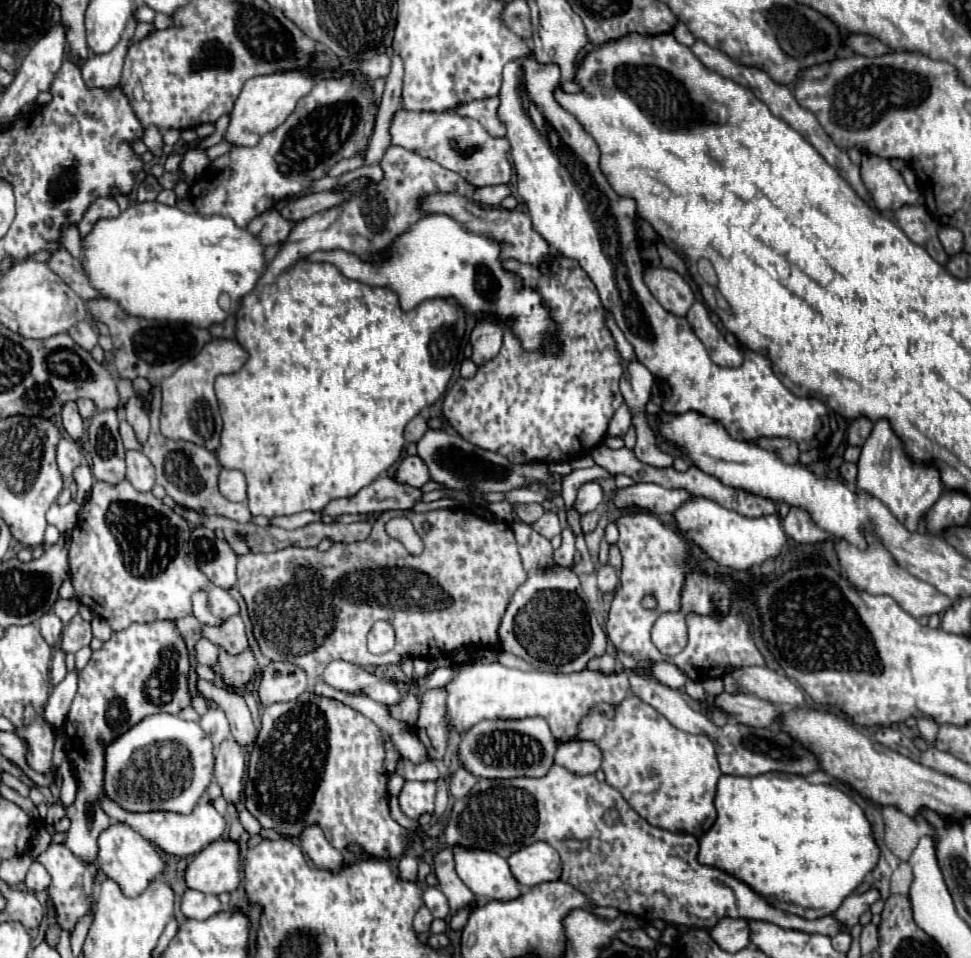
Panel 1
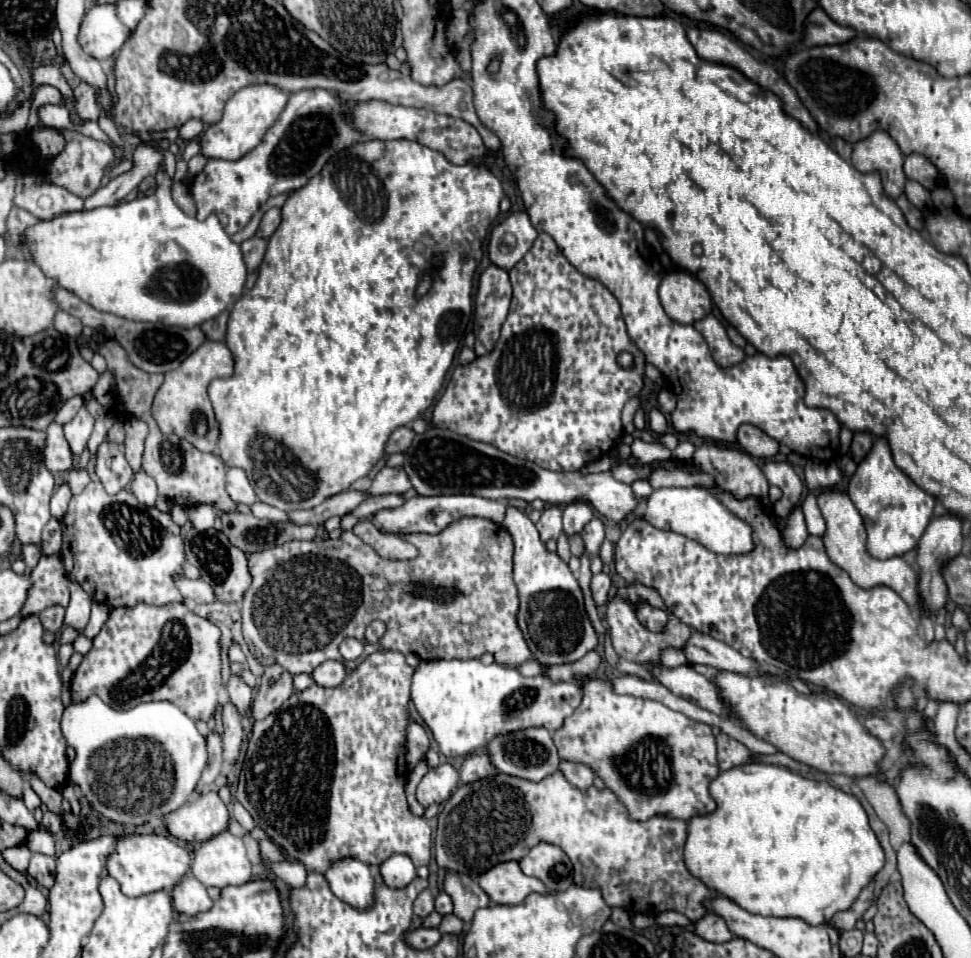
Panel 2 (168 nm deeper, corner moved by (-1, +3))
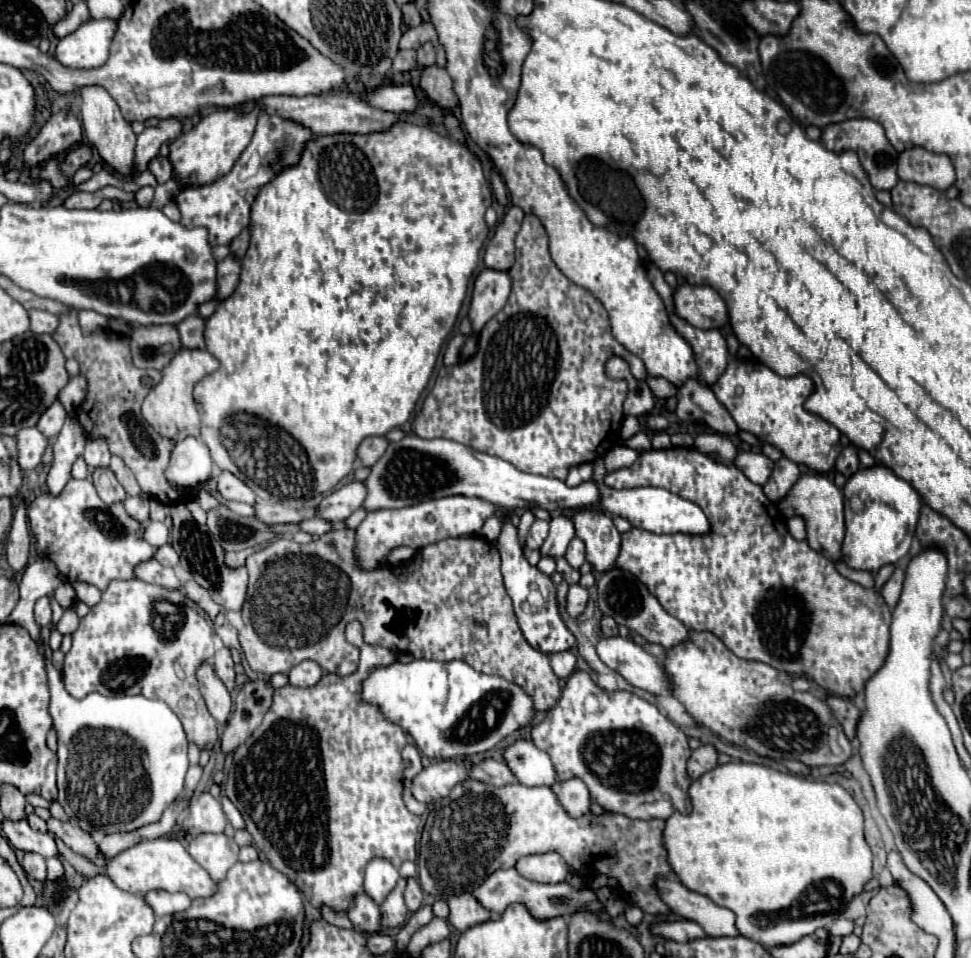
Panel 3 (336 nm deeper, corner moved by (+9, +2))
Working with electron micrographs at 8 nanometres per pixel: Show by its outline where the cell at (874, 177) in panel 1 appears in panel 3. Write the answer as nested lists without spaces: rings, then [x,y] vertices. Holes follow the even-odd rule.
[[[849,119],[837,125],[829,125],[823,129],[823,145],[829,149],[851,149],[859,155],[861,165],[865,167],[869,181],[875,191],[891,191],[899,177],[897,177],[897,151],[885,137],[883,127],[871,119]]]

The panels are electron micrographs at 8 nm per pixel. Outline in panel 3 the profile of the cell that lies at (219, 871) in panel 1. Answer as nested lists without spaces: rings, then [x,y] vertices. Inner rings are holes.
[[[225,833],[197,835],[189,843],[189,855],[209,871],[213,881],[223,881],[229,867],[239,859],[239,845]]]

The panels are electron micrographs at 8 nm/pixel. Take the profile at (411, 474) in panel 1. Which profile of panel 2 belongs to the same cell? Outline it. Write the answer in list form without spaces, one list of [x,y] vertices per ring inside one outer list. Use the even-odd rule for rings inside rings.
[[[381,468],[377,476],[373,478],[371,486],[365,490],[367,496],[385,496],[385,494],[403,494],[411,488],[407,482],[407,474],[403,474],[403,468]]]

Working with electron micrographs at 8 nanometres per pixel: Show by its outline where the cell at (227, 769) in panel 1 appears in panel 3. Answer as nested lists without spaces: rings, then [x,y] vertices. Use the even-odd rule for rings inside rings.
[[[203,663],[199,667],[197,679],[199,679],[199,685],[201,685],[201,693],[205,697],[205,703],[209,707],[209,713],[213,715],[213,719],[219,725],[225,725],[229,715],[231,715],[231,707],[233,707],[231,693],[225,689],[225,685],[219,681],[215,671],[207,663]]]

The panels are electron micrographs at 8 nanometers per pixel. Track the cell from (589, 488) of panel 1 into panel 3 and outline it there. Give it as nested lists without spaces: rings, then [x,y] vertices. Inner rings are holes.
[[[555,515],[551,519],[551,529],[549,529],[549,537],[545,539],[545,543],[541,545],[541,555],[551,555],[551,557],[561,557],[567,551],[569,541],[575,537],[575,527],[571,517],[567,515]]]

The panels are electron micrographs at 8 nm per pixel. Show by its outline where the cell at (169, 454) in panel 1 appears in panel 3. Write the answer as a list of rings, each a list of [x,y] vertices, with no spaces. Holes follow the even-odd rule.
[[[71,309],[69,315],[59,317],[59,327],[53,333],[53,339],[59,343],[65,357],[73,357],[81,365],[81,373],[87,375],[89,387],[85,401],[77,409],[77,417],[91,439],[103,437],[109,443],[111,453],[119,455],[125,465],[133,471],[139,487],[153,499],[173,505],[183,497],[179,489],[175,489],[169,479],[165,479],[165,467],[169,465],[169,455],[173,451],[173,441],[161,437],[143,417],[141,403],[149,389],[161,379],[159,371],[141,371],[133,367],[129,355],[129,343],[125,337],[113,331],[97,331],[91,335],[83,335],[77,311]]]

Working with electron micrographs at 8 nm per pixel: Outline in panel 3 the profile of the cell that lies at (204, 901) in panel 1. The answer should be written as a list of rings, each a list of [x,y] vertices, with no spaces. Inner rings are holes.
[[[149,891],[145,901],[151,905],[157,917],[175,915],[177,911],[185,911],[191,907],[191,899],[185,893],[169,893],[169,891]]]

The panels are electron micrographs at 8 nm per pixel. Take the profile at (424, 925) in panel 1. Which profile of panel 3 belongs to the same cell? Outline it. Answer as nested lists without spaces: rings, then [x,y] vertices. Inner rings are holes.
[[[407,879],[407,889],[405,889],[405,905],[411,913],[415,913],[421,907],[423,901],[423,889],[417,879]]]

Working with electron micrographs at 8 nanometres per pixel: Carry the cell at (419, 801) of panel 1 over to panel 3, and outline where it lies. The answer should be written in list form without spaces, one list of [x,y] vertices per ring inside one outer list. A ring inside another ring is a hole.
[[[437,761],[431,763],[429,767],[425,767],[411,785],[411,793],[417,801],[423,803],[431,803],[431,801],[439,801],[445,795],[449,795],[449,791],[453,789],[453,785],[461,783],[467,779],[467,773],[471,769],[471,763],[457,765],[455,761]]]

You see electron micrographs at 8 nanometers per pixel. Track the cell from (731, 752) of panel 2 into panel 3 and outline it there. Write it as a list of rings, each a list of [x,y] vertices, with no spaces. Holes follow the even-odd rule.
[[[703,745],[703,747],[695,749],[693,755],[691,755],[691,759],[689,759],[689,763],[687,763],[689,775],[693,779],[699,779],[703,773],[707,773],[713,767],[719,765],[717,759],[719,759],[719,753],[717,753],[717,749],[713,745]]]

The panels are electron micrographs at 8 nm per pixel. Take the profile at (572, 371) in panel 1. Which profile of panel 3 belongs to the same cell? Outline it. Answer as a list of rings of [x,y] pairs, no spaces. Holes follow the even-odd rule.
[[[525,215],[525,221],[521,225],[521,231],[517,235],[517,241],[515,241],[515,265],[509,269],[509,277],[511,277],[511,295],[505,303],[505,307],[483,327],[481,331],[481,337],[479,337],[479,349],[477,353],[461,363],[461,365],[451,365],[451,367],[441,367],[439,373],[437,373],[437,379],[435,379],[435,385],[431,389],[431,393],[427,395],[425,403],[423,403],[423,409],[419,413],[419,419],[413,419],[413,431],[423,437],[423,439],[433,439],[433,437],[447,437],[447,439],[453,439],[453,441],[459,441],[459,443],[465,443],[477,451],[485,451],[489,455],[497,455],[509,463],[513,463],[517,469],[521,471],[527,471],[527,473],[533,473],[533,475],[547,475],[547,477],[557,477],[557,479],[565,479],[569,469],[573,465],[581,465],[581,463],[593,463],[595,459],[603,457],[611,447],[617,445],[619,441],[619,421],[623,419],[623,401],[625,401],[625,395],[627,395],[627,381],[615,381],[615,379],[609,379],[605,375],[605,361],[609,355],[621,355],[625,357],[625,361],[629,363],[631,373],[635,379],[645,379],[647,377],[647,371],[645,369],[643,361],[639,357],[635,357],[633,353],[629,353],[617,339],[613,339],[611,335],[611,325],[609,325],[609,315],[605,311],[605,307],[601,305],[601,301],[589,293],[585,287],[579,287],[575,283],[571,283],[557,267],[555,263],[551,261],[549,257],[549,249],[547,249],[547,233],[541,225],[541,221],[533,215]]]

